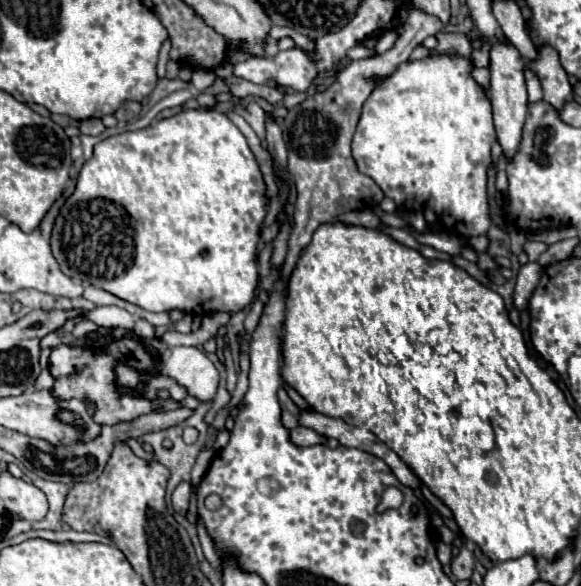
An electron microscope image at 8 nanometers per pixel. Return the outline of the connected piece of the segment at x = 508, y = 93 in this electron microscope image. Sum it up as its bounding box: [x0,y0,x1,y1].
[490,43,528,161]

